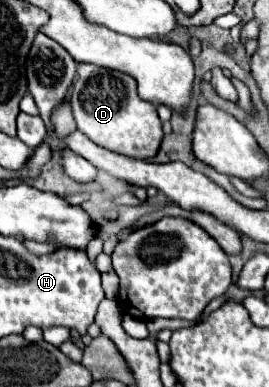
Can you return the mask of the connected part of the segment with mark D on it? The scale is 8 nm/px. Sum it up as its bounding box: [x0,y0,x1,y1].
[70,64,162,160]

